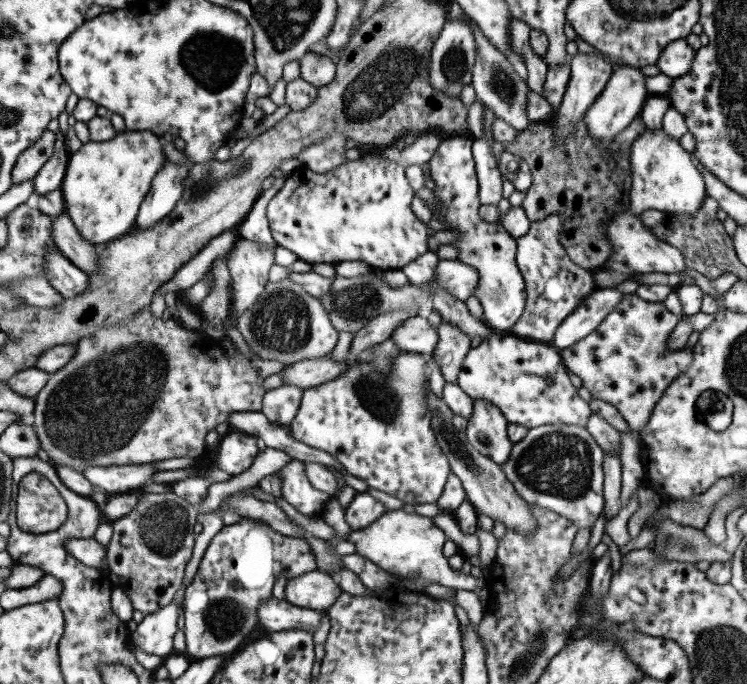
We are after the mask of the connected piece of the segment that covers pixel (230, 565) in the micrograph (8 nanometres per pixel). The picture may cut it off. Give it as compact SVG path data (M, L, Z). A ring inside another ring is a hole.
M241 517L236 524L222 525L209 541L191 583L185 587L183 604L184 656L191 661L217 655L232 655L246 642L253 641L253 632L261 632L257 605L271 597L271 588L279 575L286 579L305 572L317 571L316 557L303 537L288 537L275 532L261 520Z

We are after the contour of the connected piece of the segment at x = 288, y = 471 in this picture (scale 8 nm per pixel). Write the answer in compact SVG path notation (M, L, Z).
M291 459L278 472L281 477L281 499L290 504L303 516L318 516L319 508L324 508L331 499L325 492L316 490L309 484L304 474L304 465Z

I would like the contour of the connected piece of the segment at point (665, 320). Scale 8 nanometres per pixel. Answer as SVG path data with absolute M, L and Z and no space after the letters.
M634 293L623 294L617 306L597 324L593 332L560 349L559 355L567 372L580 378L581 386L588 390L591 397L613 405L627 427L638 432L647 423L651 409L665 387L691 363L691 346L671 352L665 350L665 341L680 320L680 315L669 312L662 303L643 300Z

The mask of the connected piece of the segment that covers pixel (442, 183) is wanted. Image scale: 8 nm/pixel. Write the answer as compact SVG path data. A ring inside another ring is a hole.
M453 135L451 137L445 137L441 140L441 142L438 144L438 147L435 149L435 152L433 155L431 155L431 158L427 161L426 167L426 173L430 176L430 180L432 180L431 185L431 193L433 193L433 197L437 199L437 201L441 202L441 205L443 205L443 208L441 208L441 211L433 211L431 206L429 206L430 211L432 212L433 219L437 219L438 221L445 221L447 224L447 228L445 230L449 231L455 231L459 232L460 236L451 242L451 245L455 246L457 249L457 261L461 261L473 268L475 268L475 271L477 271L477 286L473 288L473 296L477 298L479 301L481 308L482 308L482 316L481 321L489 327L491 330L500 331L500 332L507 332L509 328L515 324L515 320L518 316L521 316L521 313L523 312L523 308L525 306L525 291L524 291L524 280L521 276L521 273L519 272L519 269L517 268L517 265L515 264L515 251L516 251L516 242L515 239L503 228L502 224L497 223L487 223L481 221L477 216L477 209L479 208L480 201L477 196L478 186L477 186L477 180L476 180L476 172L474 171L474 160L472 158L471 154L471 145L472 145L472 138L469 137L469 135Z

